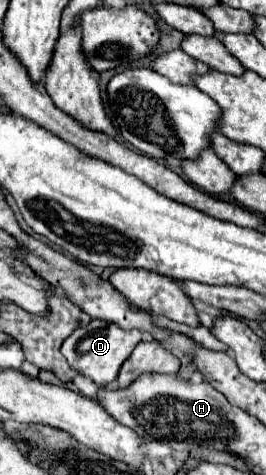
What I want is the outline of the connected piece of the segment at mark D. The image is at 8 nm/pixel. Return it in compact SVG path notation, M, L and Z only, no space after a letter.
M93 319L89 325L73 331L63 347L61 353L65 355L65 359L69 361L69 365L77 371L81 371L81 375L91 377L97 385L107 387L109 383L113 383L113 379L117 379L121 365L125 363L125 359L131 355L131 351L135 349L135 345L143 339L139 329L121 329L115 323L107 323L103 319Z

